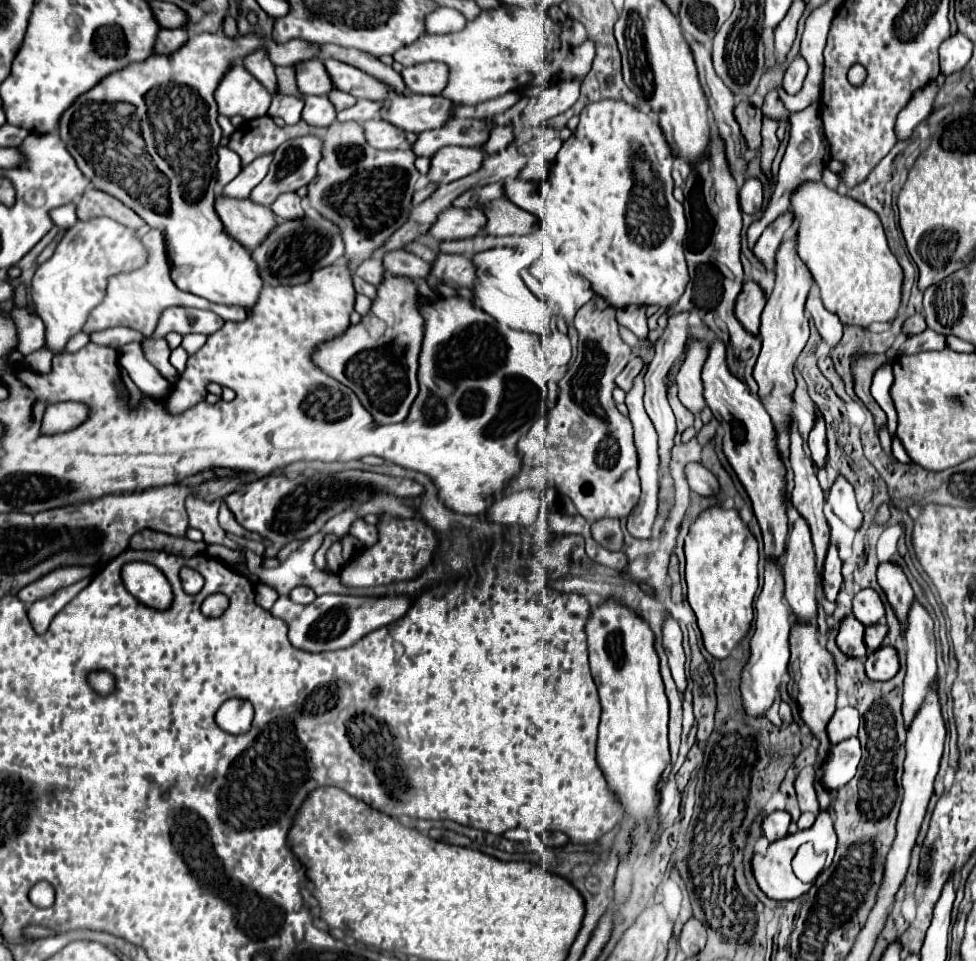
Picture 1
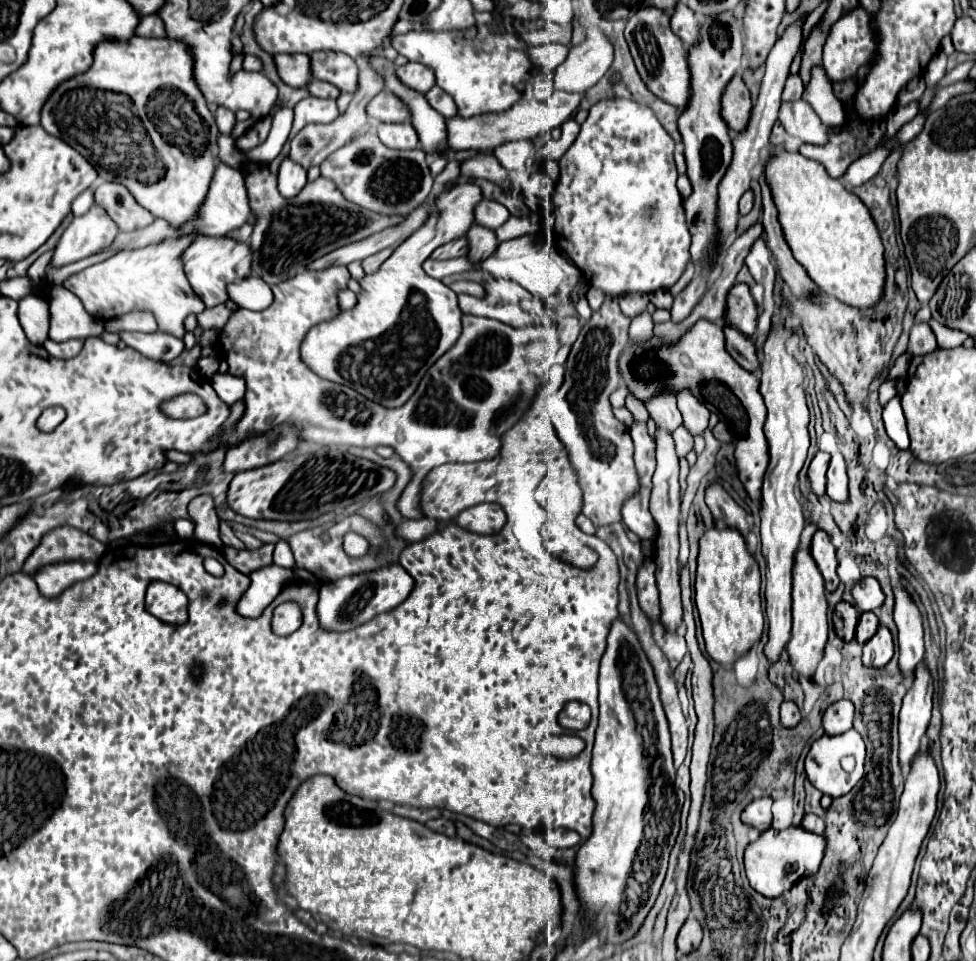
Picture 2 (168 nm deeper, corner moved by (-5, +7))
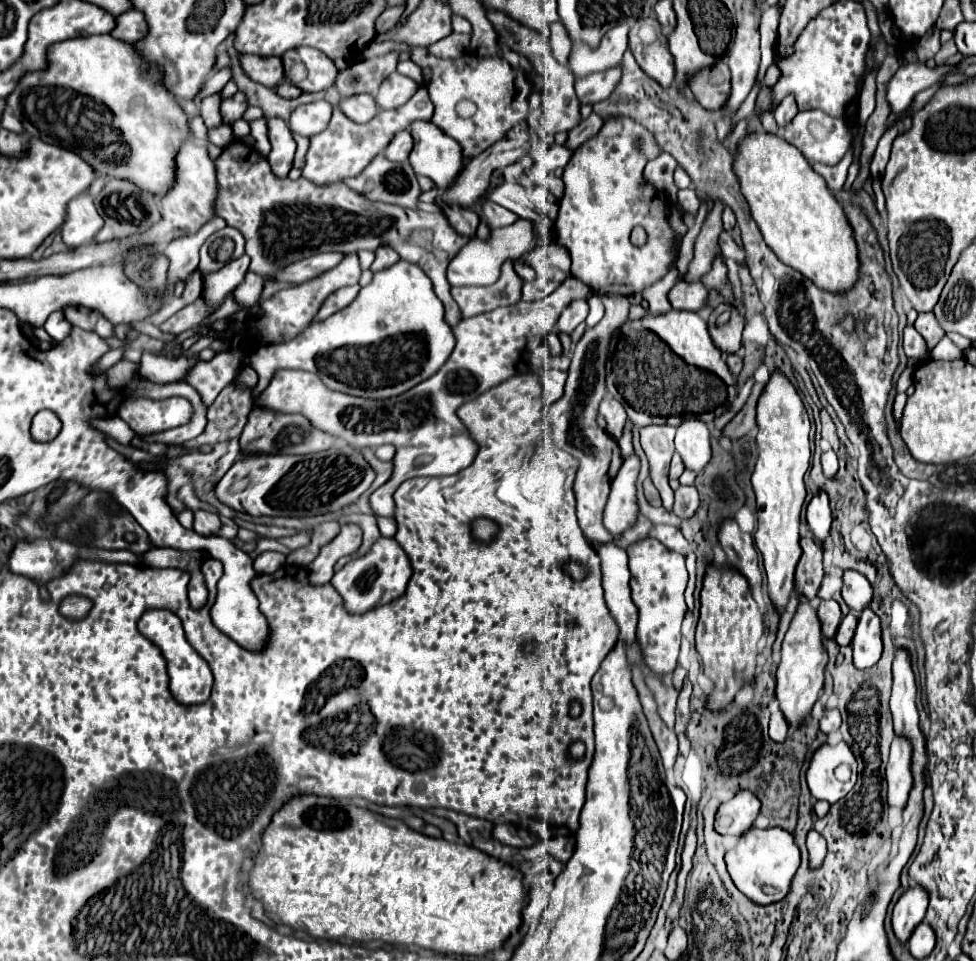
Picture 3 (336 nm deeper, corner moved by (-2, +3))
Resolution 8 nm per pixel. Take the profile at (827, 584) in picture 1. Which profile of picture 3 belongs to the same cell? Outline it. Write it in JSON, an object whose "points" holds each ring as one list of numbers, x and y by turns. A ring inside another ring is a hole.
{"points":[[813,537,801,539,803,555,799,559,797,571,795,571,795,583,807,599,815,599,817,591,821,587,821,581,825,577,823,571,823,549,819,543,813,541]]}

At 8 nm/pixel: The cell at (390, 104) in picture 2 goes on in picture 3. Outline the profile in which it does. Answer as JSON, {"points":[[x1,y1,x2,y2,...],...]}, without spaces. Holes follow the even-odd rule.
{"points":[[357,95,357,97,347,97,341,101,341,111,357,121,357,123,369,123,377,113,379,113,379,107,375,103,375,99,371,95]]}

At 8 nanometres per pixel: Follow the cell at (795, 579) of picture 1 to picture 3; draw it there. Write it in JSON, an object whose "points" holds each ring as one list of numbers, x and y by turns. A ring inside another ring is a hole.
{"points":[[801,597,799,607,787,629,787,635,783,639,781,663,777,669,777,693,775,695,779,699,781,711,785,713,785,719,789,721,789,725,793,725,797,719,805,719,809,715,813,703,819,697,819,689,823,687,825,665,827,665,827,653,823,647,823,633,821,633,817,609,809,607,809,601,805,597]]}

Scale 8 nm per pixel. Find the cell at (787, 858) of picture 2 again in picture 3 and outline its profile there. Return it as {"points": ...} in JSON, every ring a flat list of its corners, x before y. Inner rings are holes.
{"points":[[781,827,771,829,749,829,739,843,725,855,729,875,737,889,747,895,757,905,769,905,781,901,791,887,793,875,801,865,799,847,793,841,793,835],[765,887,775,889,775,893,767,893]]}

